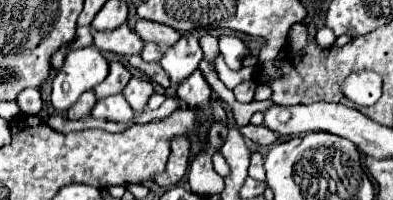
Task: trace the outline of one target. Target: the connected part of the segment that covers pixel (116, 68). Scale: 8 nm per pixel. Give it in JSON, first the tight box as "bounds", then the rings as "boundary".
{"bounds":[94,61,132,99],"boundary":[[[112,61],[112,63],[110,63],[110,73],[108,73],[108,77],[106,77],[98,87],[94,87],[96,97],[98,97],[98,99],[104,99],[104,97],[110,97],[110,95],[122,93],[122,89],[128,85],[130,77],[132,77],[130,71],[128,71],[122,63]]]}

